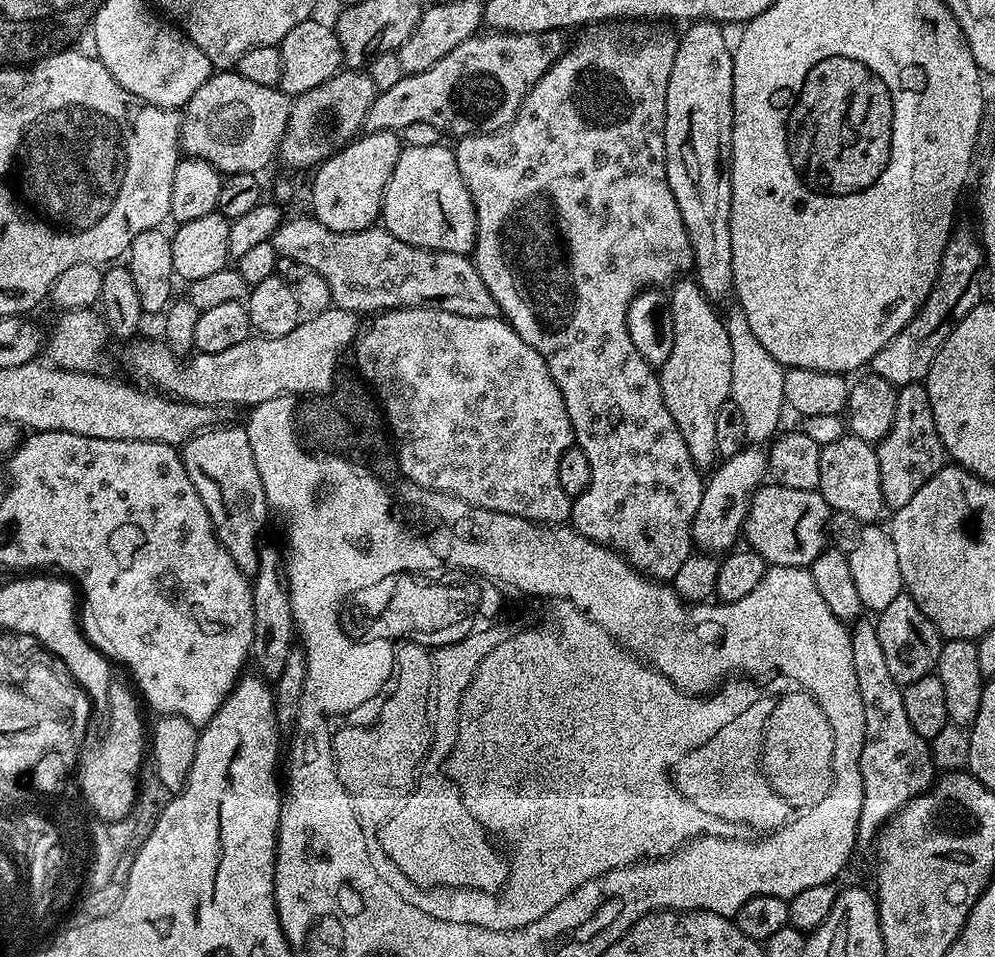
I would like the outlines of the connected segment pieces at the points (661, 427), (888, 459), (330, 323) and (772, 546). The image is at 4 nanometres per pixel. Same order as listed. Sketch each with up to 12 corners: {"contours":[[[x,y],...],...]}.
{"contours":[[[600,22],[454,151],[474,263],[672,582],[705,481],[626,326],[692,268],[677,33]],[[923,383],[896,393],[875,445],[885,509],[906,506],[946,453]],[[335,306],[182,363],[163,339],[124,364],[189,404],[323,394],[361,317]],[[756,489],[742,536],[768,566],[811,569],[829,547],[817,490]]]}

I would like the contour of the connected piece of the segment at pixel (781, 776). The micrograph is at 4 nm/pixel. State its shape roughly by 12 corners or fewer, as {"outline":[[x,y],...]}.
{"outline":[[782,694],[766,768],[791,809],[833,782],[829,719],[806,694]]}

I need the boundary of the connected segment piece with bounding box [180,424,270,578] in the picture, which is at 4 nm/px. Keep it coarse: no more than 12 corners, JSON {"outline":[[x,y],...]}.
{"outline":[[248,431],[197,433],[181,460],[220,544],[256,575],[270,509]]}

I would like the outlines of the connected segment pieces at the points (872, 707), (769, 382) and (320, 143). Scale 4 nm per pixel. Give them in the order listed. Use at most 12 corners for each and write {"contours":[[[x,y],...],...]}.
{"contours":[[[870,619],[850,650],[866,738],[857,841],[871,845],[932,787],[929,741],[906,718]],[[732,305],[730,398],[749,443],[773,439],[786,370]],[[341,70],[292,100],[279,159],[315,169],[352,143],[378,93]]]}

